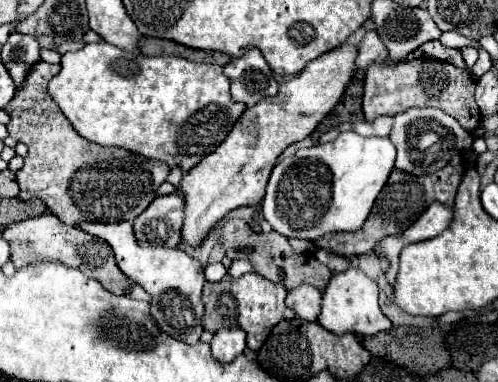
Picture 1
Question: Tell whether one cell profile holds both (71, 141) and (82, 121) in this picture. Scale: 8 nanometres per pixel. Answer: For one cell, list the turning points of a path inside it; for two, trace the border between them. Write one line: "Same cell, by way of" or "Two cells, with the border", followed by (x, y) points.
Two cells, with the border (51, 97), (69, 119), (73, 128), (83, 138), (86, 138), (89, 142), (99, 144), (99, 146), (114, 147)

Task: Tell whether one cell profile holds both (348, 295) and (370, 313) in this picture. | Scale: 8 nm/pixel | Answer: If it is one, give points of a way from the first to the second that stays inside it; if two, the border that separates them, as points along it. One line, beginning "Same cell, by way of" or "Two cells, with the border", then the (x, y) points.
Same cell, by way of (357, 299)

